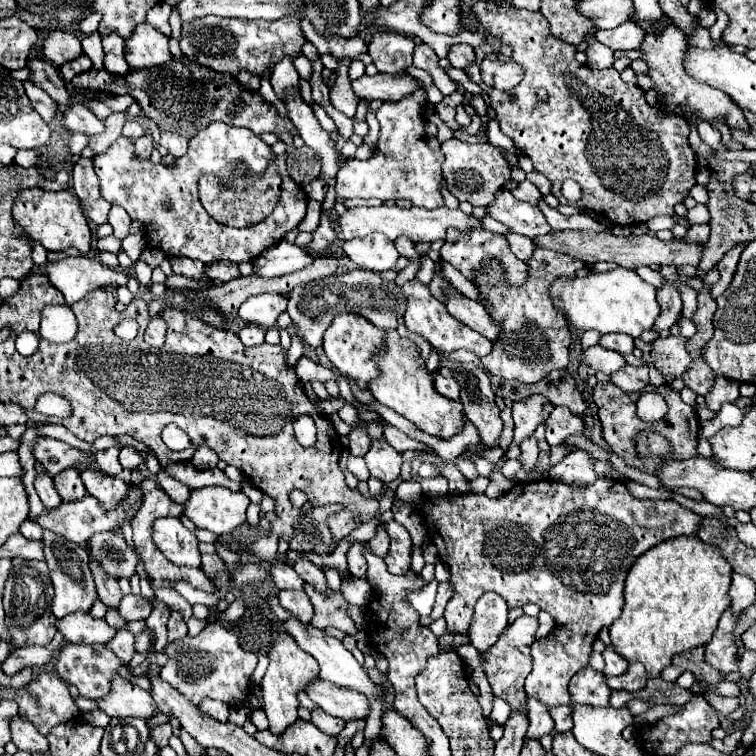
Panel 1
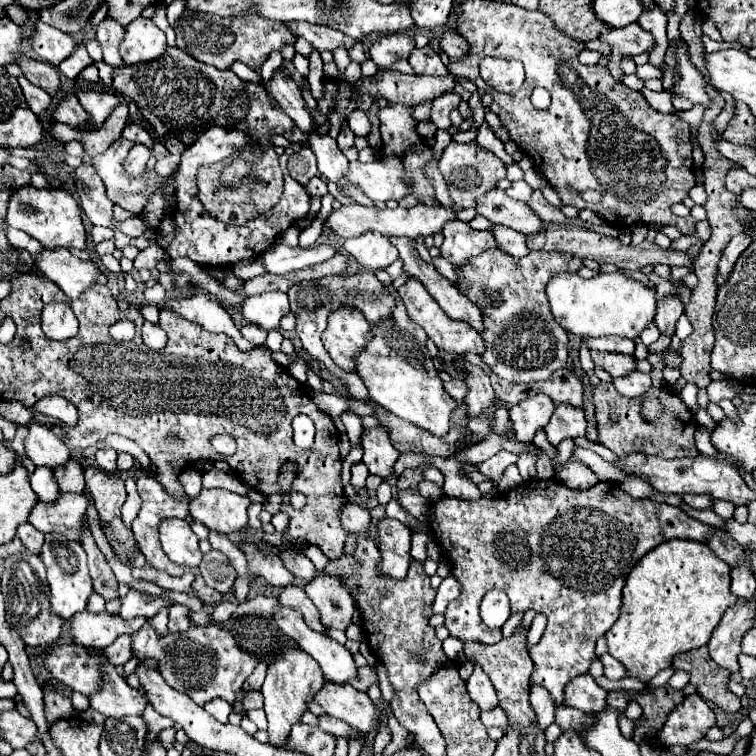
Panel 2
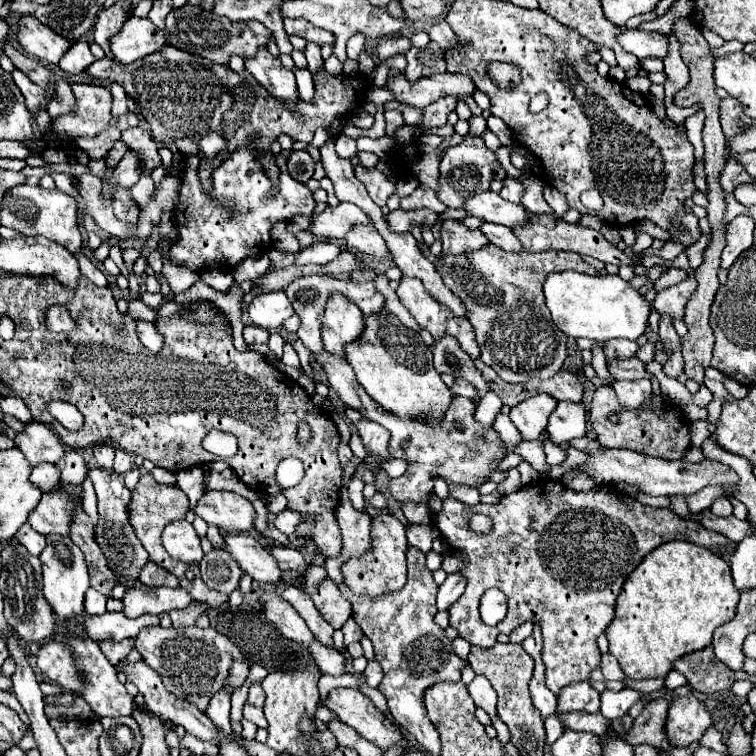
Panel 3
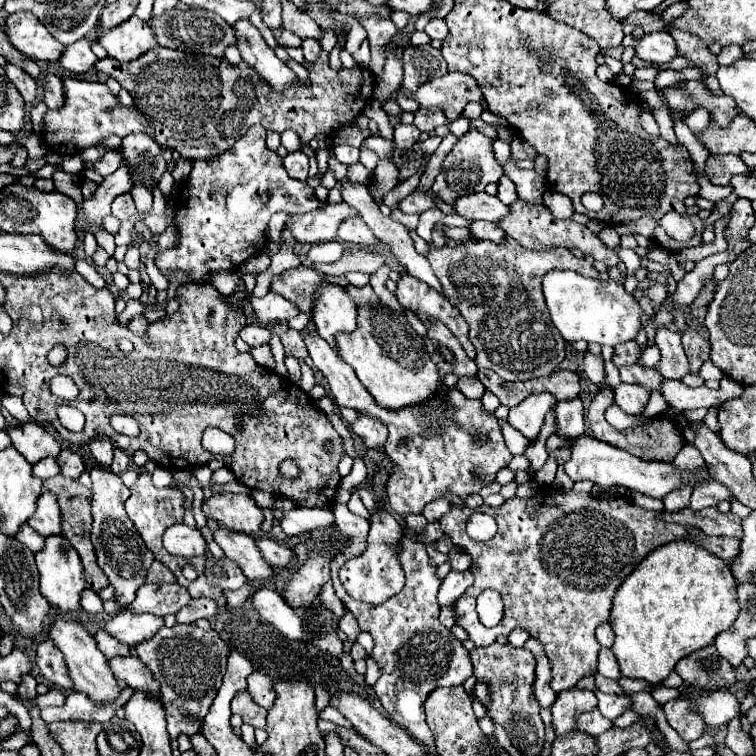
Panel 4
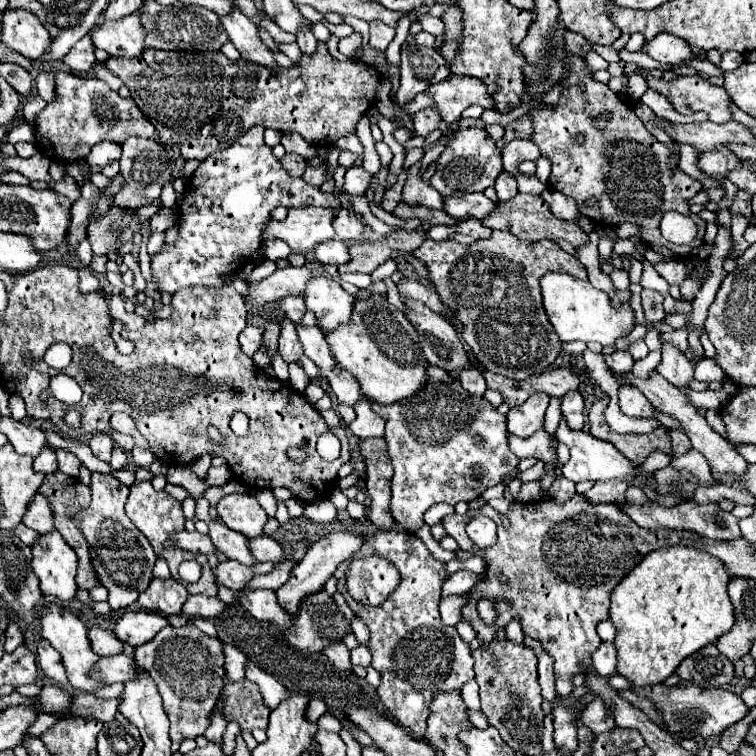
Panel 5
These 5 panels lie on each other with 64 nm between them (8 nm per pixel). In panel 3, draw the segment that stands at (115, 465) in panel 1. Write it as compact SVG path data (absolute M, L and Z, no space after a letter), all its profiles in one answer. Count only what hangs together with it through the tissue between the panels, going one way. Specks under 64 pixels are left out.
M94 444L94 458L100 468L110 470L114 464L114 448L110 444Z

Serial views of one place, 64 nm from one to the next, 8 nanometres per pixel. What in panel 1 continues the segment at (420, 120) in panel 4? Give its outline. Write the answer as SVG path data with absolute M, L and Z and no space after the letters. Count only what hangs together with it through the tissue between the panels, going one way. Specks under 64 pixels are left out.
M454 92L454 94L450 94L450 96L444 96L442 102L436 104L438 116L440 116L452 130L458 130L458 128L460 128L458 122L454 120L454 114L456 114L456 106L462 104L462 102L464 102L464 96L462 96L460 92Z

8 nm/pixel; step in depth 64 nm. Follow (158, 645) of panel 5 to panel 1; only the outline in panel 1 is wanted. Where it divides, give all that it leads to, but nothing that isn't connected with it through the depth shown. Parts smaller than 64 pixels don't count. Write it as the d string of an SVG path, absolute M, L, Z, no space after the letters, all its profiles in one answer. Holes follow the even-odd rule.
M220 622L208 624L194 638L184 636L170 642L164 648L164 654L168 656L168 662L160 670L162 680L188 696L194 704L200 704L204 698L216 698L230 706L240 706L248 700L250 676L258 664L258 658L256 654L242 650L238 644L238 636L226 630ZM136 634L136 652L152 652L154 638L150 634Z

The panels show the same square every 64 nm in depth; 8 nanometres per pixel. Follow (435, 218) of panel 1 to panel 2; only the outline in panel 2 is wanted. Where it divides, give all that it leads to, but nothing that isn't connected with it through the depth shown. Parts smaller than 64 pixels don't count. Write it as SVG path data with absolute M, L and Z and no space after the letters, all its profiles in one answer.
M342 204L340 210L332 210L328 218L324 220L324 226L330 228L334 234L342 238L352 238L358 236L358 232L380 232L384 236L408 236L408 238L418 238L418 236L430 236L436 232L442 232L442 226L448 220L454 220L454 210L450 208L438 208L438 206L414 206L414 208L364 208L358 204Z

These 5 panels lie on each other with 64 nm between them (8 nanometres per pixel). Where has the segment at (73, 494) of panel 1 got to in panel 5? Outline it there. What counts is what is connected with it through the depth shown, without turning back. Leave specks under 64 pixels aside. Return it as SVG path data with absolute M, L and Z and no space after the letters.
M56 448L56 456L58 456L58 468L60 472L64 472L66 476L78 476L78 468L80 468L80 460L64 450L64 448Z

